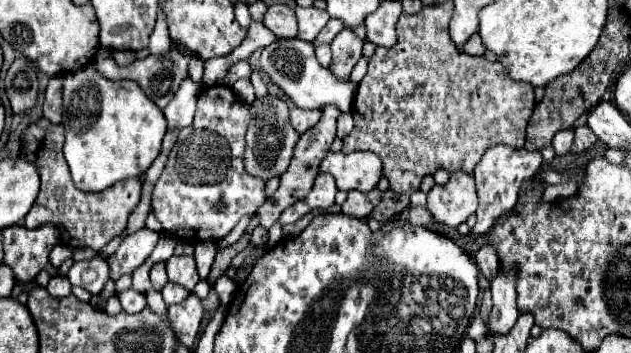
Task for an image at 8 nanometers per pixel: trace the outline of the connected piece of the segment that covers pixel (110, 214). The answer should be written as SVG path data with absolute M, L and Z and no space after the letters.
M38 119L38 123L32 123L26 129L26 137L22 143L22 155L30 149L34 149L32 153L36 153L34 157L30 157L30 161L36 163L40 179L42 179L42 187L38 193L38 199L34 203L34 207L30 209L30 213L24 219L24 225L28 229L36 229L48 221L52 221L54 225L58 225L60 231L60 241L72 249L102 249L106 243L110 243L114 237L122 235L122 231L128 225L128 215L136 209L136 205L140 203L140 193L142 193L142 183L140 179L126 179L126 181L118 181L116 185L112 185L110 189L104 189L102 193L84 193L80 189L76 189L76 185L72 183L68 165L64 161L62 155L62 145L64 145L64 127L62 125L52 125L46 119Z

